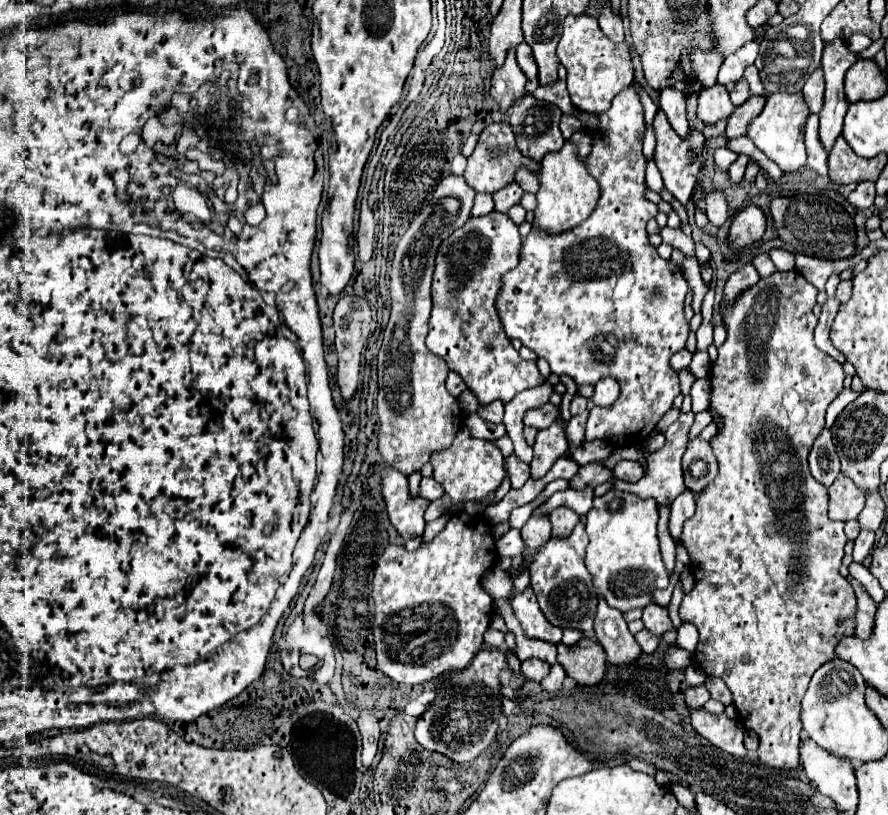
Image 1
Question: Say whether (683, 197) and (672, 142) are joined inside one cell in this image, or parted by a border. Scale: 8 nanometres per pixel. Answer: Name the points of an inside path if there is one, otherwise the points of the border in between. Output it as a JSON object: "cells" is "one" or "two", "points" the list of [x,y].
{"cells":"one","points":[[674,187]]}

